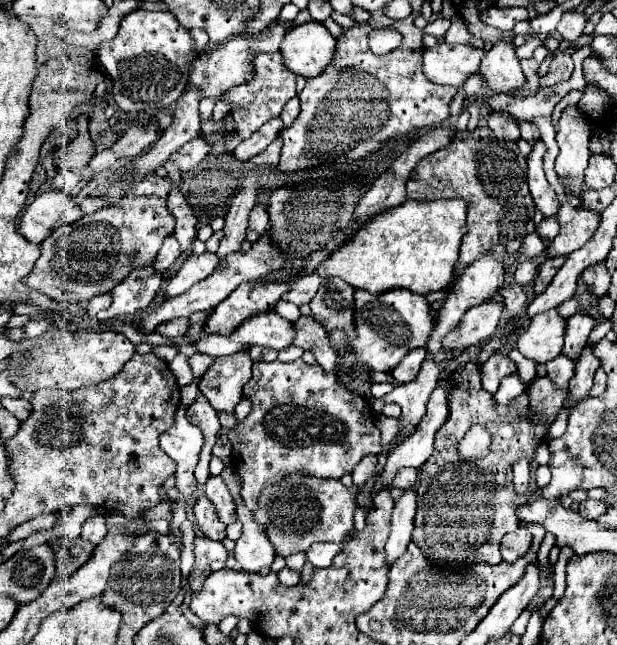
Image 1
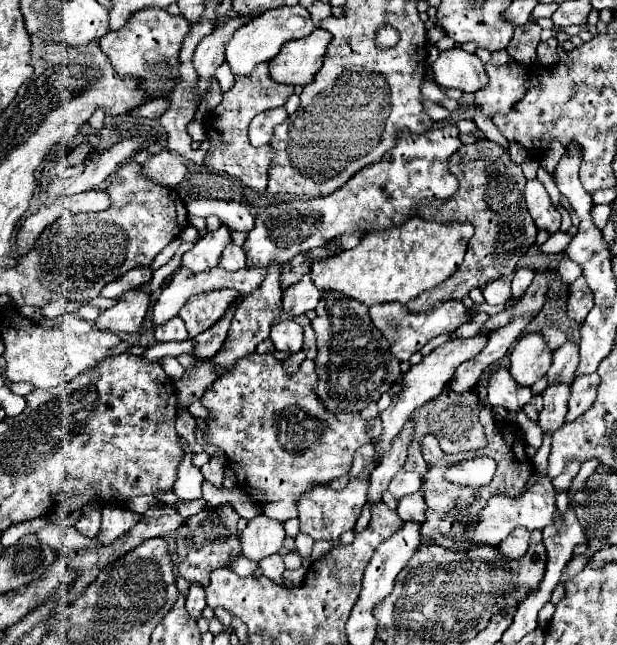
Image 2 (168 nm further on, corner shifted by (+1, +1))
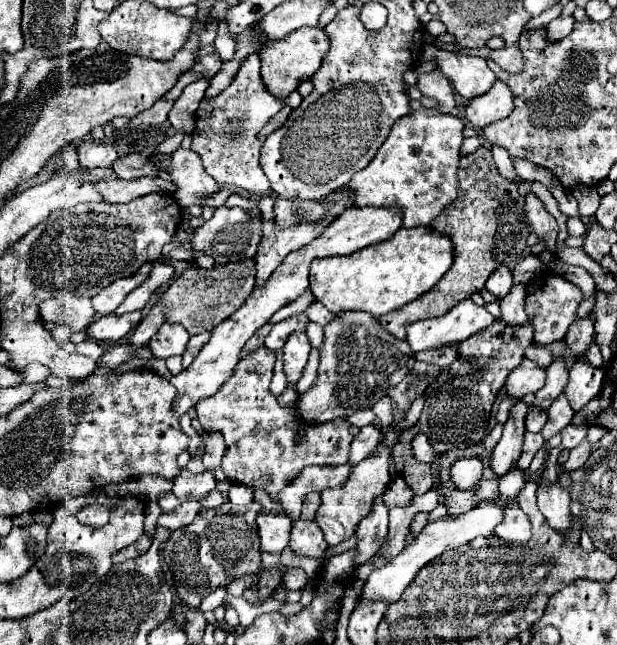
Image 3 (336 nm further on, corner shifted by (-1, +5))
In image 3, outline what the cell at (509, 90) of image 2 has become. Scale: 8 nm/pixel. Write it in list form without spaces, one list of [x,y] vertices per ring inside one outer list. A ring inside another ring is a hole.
[[[497,81],[485,95],[469,101],[465,119],[471,127],[483,129],[495,121],[509,117],[513,111],[513,95],[503,81]]]

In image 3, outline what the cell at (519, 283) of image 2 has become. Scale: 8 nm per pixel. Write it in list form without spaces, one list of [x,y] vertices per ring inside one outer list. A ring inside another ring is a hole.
[[[517,285],[517,287],[511,287],[509,295],[505,295],[501,299],[501,321],[505,325],[511,325],[511,327],[519,327],[521,323],[525,323],[529,317],[525,313],[525,285]]]

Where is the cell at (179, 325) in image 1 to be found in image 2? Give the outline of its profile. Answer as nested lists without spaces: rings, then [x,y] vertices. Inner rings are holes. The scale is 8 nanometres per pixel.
[[[179,317],[169,319],[163,325],[155,327],[155,339],[157,341],[185,341],[187,339],[187,331],[185,331],[185,323]]]

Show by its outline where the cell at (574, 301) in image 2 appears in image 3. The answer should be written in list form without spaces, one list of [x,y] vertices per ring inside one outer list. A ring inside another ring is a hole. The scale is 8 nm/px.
[[[593,317],[583,319],[583,321],[577,319],[569,327],[569,333],[565,337],[565,343],[567,343],[567,347],[575,359],[583,359],[591,341],[593,341]]]

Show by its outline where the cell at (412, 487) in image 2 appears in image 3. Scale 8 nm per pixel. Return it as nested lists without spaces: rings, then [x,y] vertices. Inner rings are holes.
[[[395,477],[385,493],[385,503],[387,507],[405,507],[413,499],[413,491],[407,487],[407,483],[401,477]]]

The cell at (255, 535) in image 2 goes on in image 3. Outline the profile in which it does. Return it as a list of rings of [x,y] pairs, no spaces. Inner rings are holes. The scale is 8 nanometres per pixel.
[[[261,513],[257,517],[259,525],[259,539],[261,539],[261,551],[269,553],[281,553],[289,545],[289,535],[293,521],[285,513]]]

